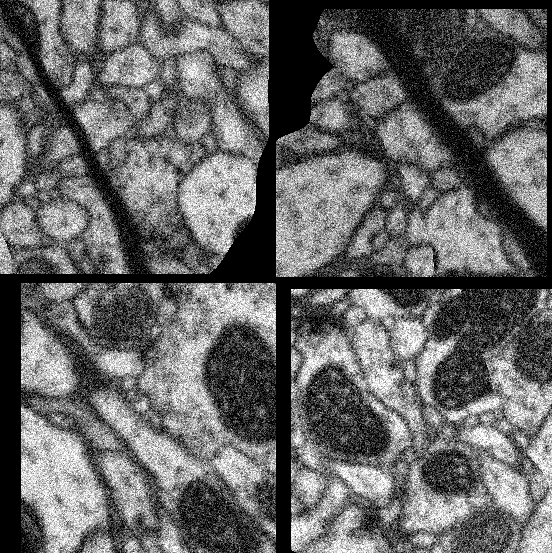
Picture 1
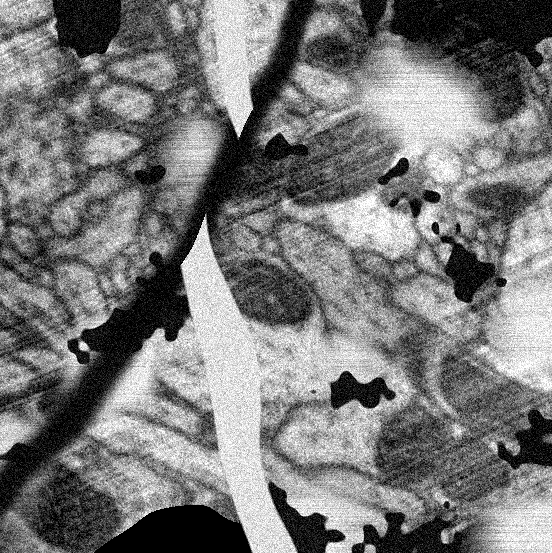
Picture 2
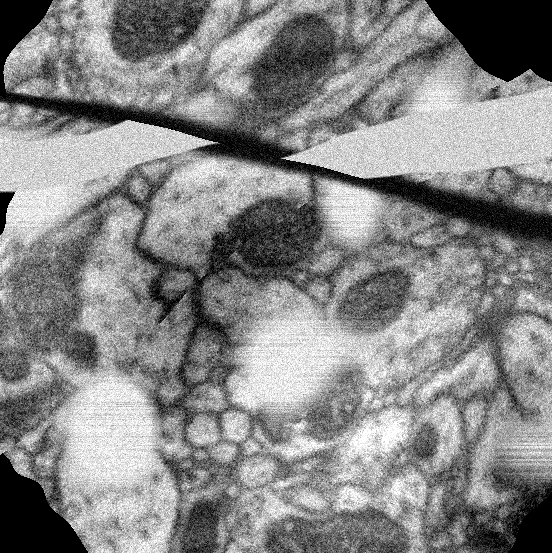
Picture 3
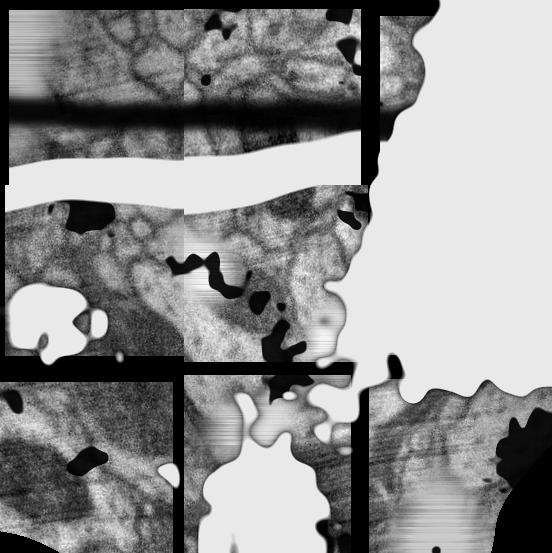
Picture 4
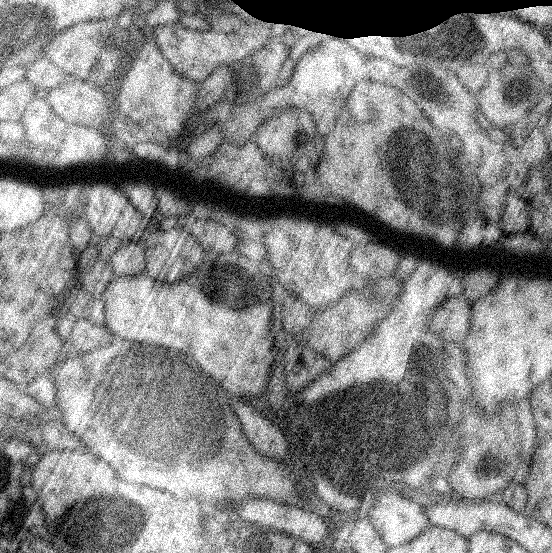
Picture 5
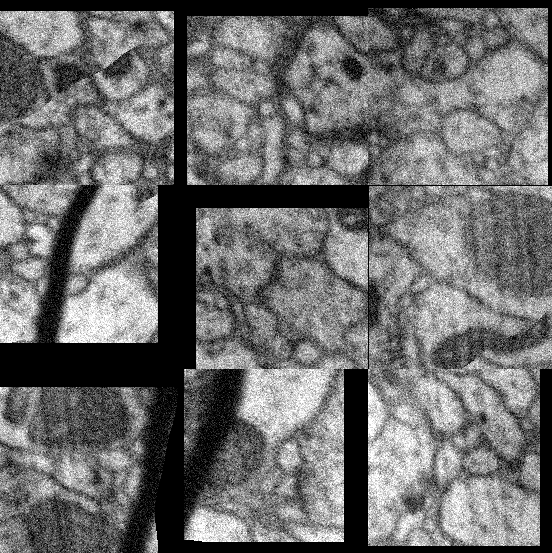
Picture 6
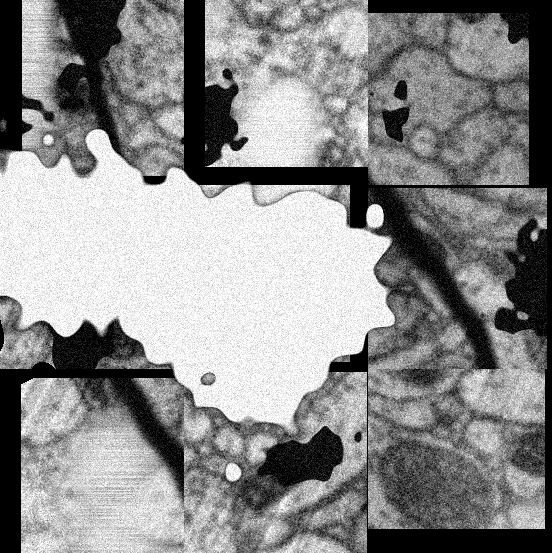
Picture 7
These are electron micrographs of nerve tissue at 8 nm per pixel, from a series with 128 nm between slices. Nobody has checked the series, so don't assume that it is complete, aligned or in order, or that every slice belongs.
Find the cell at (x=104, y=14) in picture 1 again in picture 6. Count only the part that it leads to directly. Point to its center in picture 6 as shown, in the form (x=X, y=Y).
(x=203, y=323)

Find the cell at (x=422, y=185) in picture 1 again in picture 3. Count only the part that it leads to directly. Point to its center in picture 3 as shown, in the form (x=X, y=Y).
(x=200, y=429)

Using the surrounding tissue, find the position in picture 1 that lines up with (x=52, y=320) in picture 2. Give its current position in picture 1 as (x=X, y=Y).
(x=208, y=61)

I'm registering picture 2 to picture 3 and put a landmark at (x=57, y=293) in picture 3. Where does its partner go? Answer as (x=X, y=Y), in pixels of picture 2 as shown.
(x=406, y=442)

